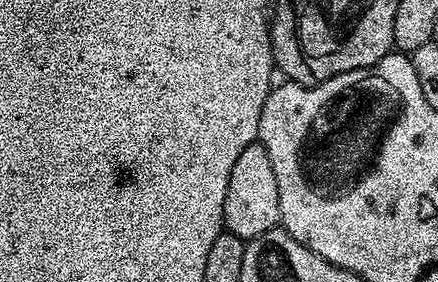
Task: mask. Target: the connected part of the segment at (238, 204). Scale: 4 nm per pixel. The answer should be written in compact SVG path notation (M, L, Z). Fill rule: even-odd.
M260 143L243 147L239 159L235 159L235 167L231 167L227 199L223 199L224 228L248 243L254 237L278 228L280 219L279 183L275 183L275 167L271 167L267 151Z

